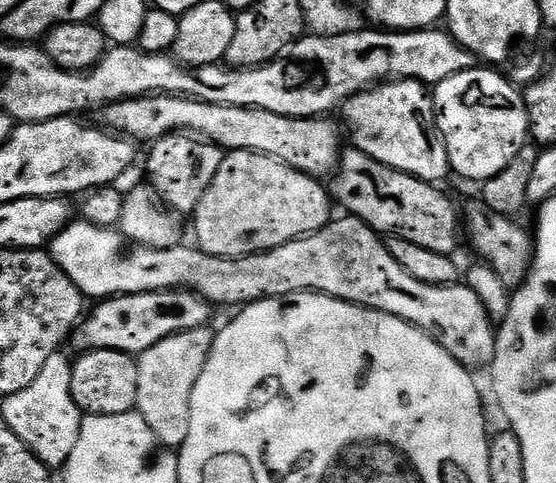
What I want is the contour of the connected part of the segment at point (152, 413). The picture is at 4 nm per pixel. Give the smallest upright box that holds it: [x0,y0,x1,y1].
[137,326,216,449]

